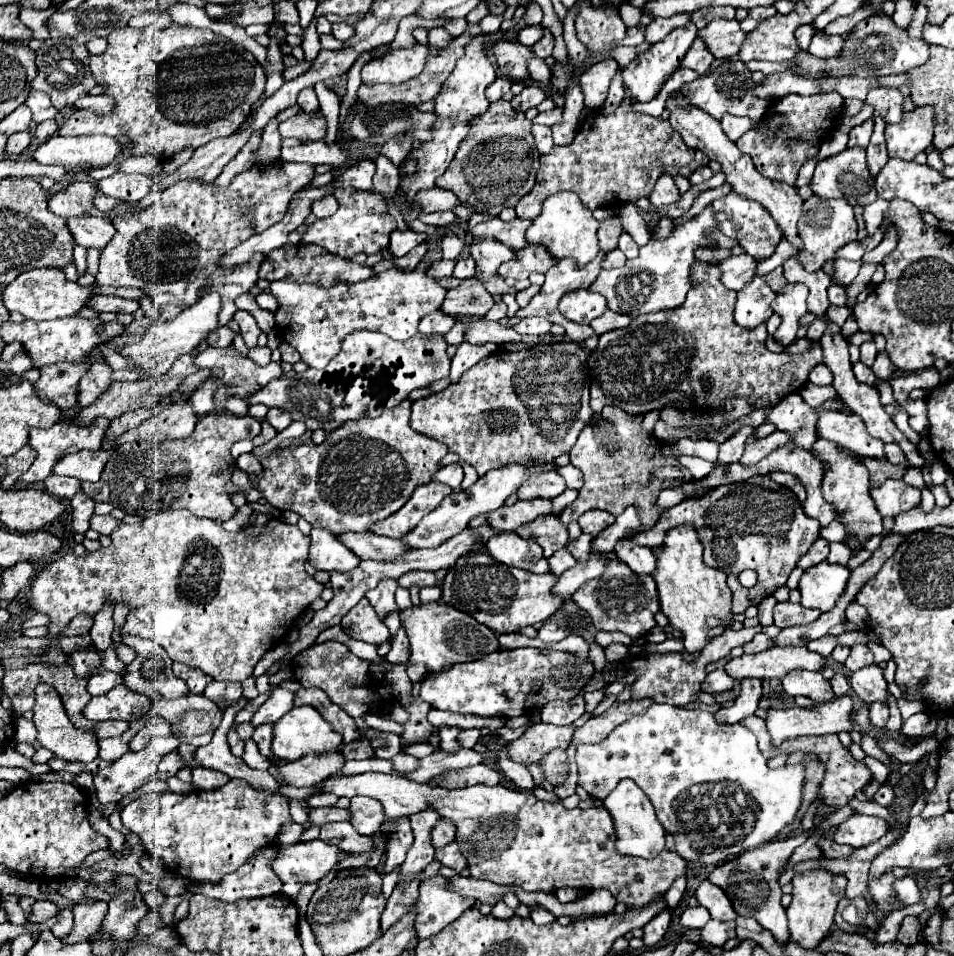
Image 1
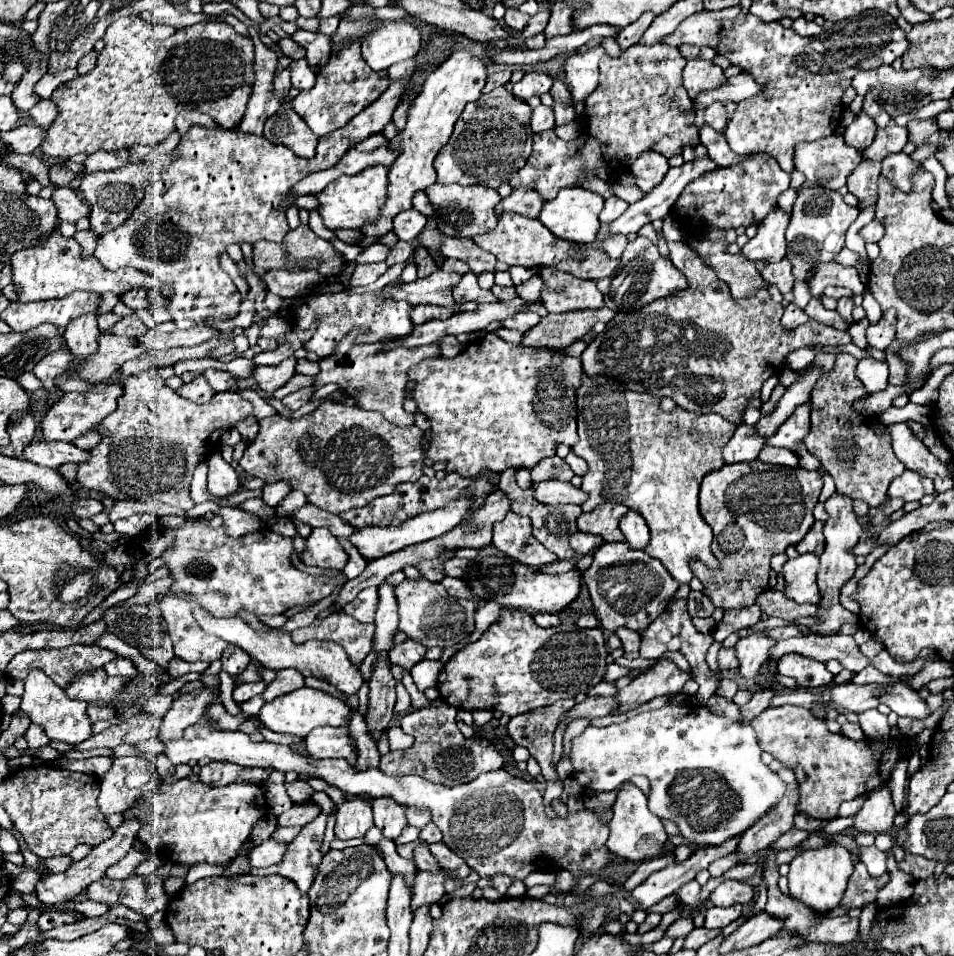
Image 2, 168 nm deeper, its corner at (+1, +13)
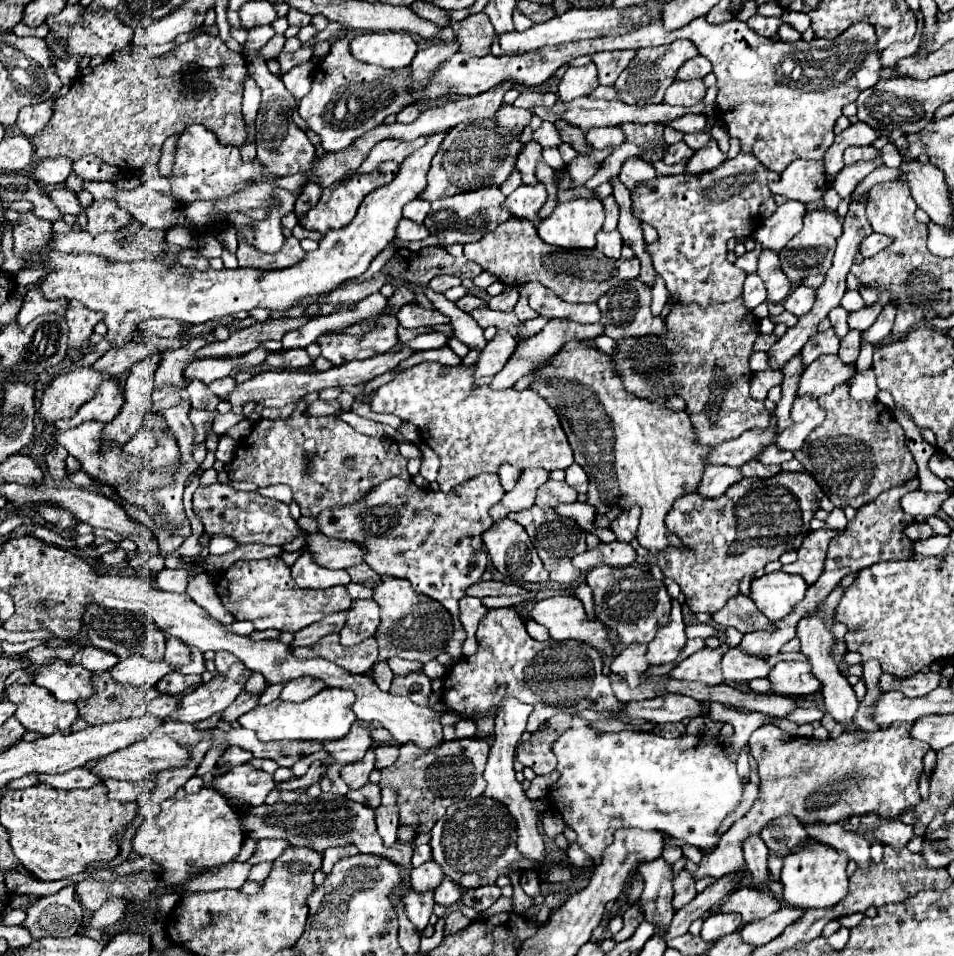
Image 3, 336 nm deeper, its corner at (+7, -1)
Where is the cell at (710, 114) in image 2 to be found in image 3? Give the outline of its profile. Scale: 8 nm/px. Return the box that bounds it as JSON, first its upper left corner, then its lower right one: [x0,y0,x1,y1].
[664,114,706,134]

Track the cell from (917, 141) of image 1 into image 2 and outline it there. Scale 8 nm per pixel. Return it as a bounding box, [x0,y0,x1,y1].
[862,120,908,162]

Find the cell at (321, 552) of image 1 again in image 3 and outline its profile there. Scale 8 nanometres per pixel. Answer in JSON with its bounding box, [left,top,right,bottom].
[292,552,350,590]

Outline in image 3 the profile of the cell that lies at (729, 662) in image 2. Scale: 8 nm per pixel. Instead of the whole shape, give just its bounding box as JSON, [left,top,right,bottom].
[722,648,772,682]

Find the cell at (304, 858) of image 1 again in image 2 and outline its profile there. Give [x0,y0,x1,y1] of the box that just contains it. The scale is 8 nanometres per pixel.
[248,838,288,868]

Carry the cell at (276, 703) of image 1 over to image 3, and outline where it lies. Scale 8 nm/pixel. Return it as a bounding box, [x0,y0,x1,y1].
[280,676,324,702]

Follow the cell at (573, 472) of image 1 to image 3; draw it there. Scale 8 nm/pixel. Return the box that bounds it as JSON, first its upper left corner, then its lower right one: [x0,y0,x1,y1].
[566,464,588,494]

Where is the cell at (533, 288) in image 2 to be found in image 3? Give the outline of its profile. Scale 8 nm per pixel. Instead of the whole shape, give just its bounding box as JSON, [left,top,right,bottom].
[514,296,538,322]

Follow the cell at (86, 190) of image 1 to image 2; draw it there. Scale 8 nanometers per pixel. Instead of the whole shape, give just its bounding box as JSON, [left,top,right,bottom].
[50,164,76,188]

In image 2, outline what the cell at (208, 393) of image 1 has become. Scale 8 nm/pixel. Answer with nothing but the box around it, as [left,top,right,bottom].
[204,368,234,392]

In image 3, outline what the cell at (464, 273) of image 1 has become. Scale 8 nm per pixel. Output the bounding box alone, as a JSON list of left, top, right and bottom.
[430,276,462,292]

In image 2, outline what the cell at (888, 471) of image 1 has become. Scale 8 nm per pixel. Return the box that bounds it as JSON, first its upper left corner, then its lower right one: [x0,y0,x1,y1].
[804,354,906,508]

